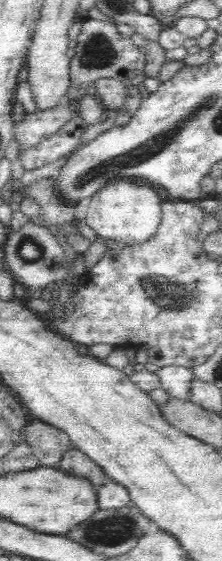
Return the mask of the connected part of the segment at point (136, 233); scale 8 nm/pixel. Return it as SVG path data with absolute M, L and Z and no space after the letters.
M111 180L99 193L93 194L87 207L86 223L95 231L97 237L101 237L109 244L113 241L125 243L125 245L139 245L149 241L156 233L162 221L162 201L148 184L130 180Z

